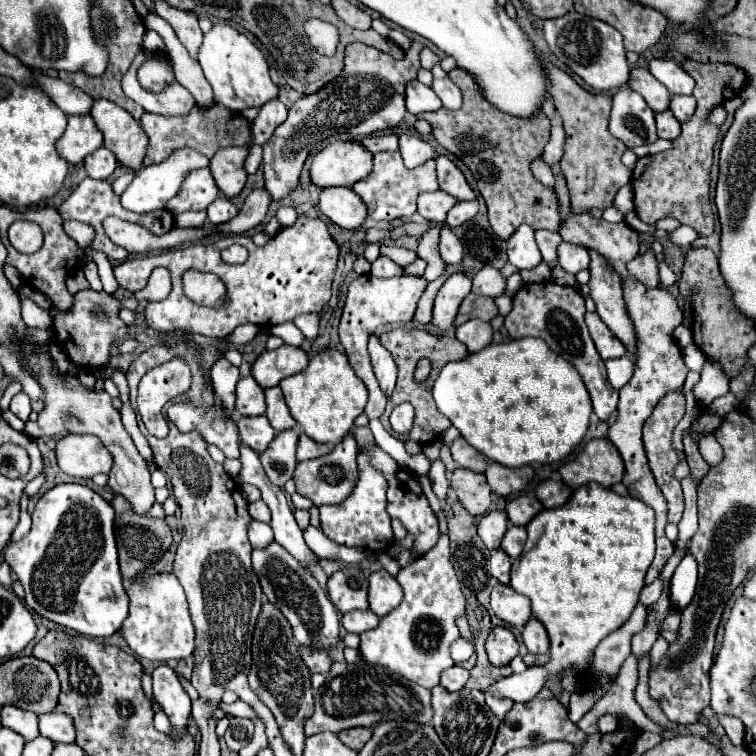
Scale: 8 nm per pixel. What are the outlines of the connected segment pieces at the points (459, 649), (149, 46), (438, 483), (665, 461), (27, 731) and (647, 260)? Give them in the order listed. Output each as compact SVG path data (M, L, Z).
M461 639L461 641L457 641L457 643L451 645L451 657L453 657L455 665L461 665L461 663L467 661L471 655L473 655L473 645L467 643L465 639Z
M147 30L143 37L143 48L149 53L165 53L163 39L153 30Z
M441 459L433 461L431 463L431 469L429 469L429 479L431 479L431 485L433 485L433 493L439 497L439 499L445 499L447 497L447 489L449 489L449 479L445 477L445 465L441 463Z
M671 391L667 393L655 407L655 411L651 413L651 417L645 421L645 427L643 427L643 443L645 443L645 451L647 451L647 459L649 459L649 467L651 467L651 473L655 475L655 481L659 485L659 489L663 491L665 499L667 499L667 505L669 505L669 523L679 523L681 515L683 515L683 491L681 491L681 483L673 477L673 469L677 465L677 451L671 447L671 435L673 435L673 429L675 425L683 419L685 415L685 397L677 391Z
M13 705L3 707L1 725L9 727L9 729L15 729L27 741L31 741L31 739L35 739L39 735L39 731L37 731L37 715L31 713L31 711L23 711L19 707L13 707Z
M647 251L645 255L639 255L635 261L629 263L629 273L639 279L645 287L661 287L659 283L659 265L653 255L653 251Z

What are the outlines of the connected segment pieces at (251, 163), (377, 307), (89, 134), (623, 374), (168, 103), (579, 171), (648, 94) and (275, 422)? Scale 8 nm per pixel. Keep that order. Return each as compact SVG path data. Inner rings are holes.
M251 145L249 147L249 155L247 155L247 159L245 159L245 169L247 169L247 173L255 173L257 169L259 169L259 165L261 165L261 147L259 145Z
M361 275L349 287L347 301L345 301L343 315L341 315L341 323L339 323L339 338L345 347L347 359L353 367L355 375L365 383L365 387L369 391L369 403L365 407L365 413L369 419L379 419L383 415L385 403L387 403L387 397L379 389L377 379L375 379L373 369L371 369L371 363L369 363L369 353L367 353L369 335L375 333L379 325L411 321L415 307L417 307L417 301L421 298L426 287L427 281L423 277L411 277L411 275L401 275L401 277L393 277L393 279L377 279L373 275Z
M73 115L61 139L57 141L57 153L71 165L81 163L91 151L103 145L103 135L95 127L91 115Z
M629 355L625 357L619 357L619 359L611 359L605 363L607 365L607 377L609 377L609 383L617 389L621 389L633 375L633 359Z
M137 55L135 61L131 63L129 71L125 73L123 77L123 91L135 101L139 103L145 111L149 113L159 113L159 115L173 115L173 117L183 117L183 115L189 115L191 107L195 105L195 99L193 95L183 87L179 85L177 81L169 83L161 93L151 93L151 91L145 91L139 81L137 81L137 69L147 61L151 59L153 55Z
M547 63L547 73L551 81L551 97L555 101L557 111L563 117L565 127L565 147L561 159L561 171L567 179L571 209L581 215L591 209L607 209L613 205L615 193L631 181L631 169L621 163L621 155L627 149L623 141L615 139L609 133L609 113L611 113L611 97L609 95L593 95L577 85L567 73L555 69ZM575 125L579 133L585 137L575 137Z
M633 67L631 75L629 75L629 87L637 93L643 95L643 99L647 101L647 105L659 113L659 111L667 111L669 109L669 91L667 87L663 87L651 73L647 67Z
M271 387L265 391L265 399L267 399L267 419L271 423L271 427L275 429L275 433L281 433L285 429L293 429L297 423L295 419L291 417L287 405L285 405L285 399L283 399L283 393L279 387Z

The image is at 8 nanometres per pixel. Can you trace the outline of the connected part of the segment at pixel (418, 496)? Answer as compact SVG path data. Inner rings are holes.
M357 427L353 435L355 435L359 447L367 447L367 449L369 449L371 463L373 463L375 467L379 467L379 469L383 471L383 475L387 477L387 481L389 481L389 491L387 491L387 501L389 501L389 505L387 505L387 513L389 513L391 517L397 517L397 519L405 525L405 529L415 537L415 547L413 547L415 557L425 555L431 547L435 547L435 543L437 543L437 539L439 539L439 527L437 527L435 513L433 513L433 509L429 507L429 501L427 501L427 497L425 497L423 491L421 491L419 481L413 479L411 473L407 473L405 469L401 469L383 449L379 449L379 447L373 443L373 435L371 435L369 427Z

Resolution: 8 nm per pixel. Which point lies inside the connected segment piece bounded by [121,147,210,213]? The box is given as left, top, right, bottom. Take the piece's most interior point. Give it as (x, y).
(153, 186)

